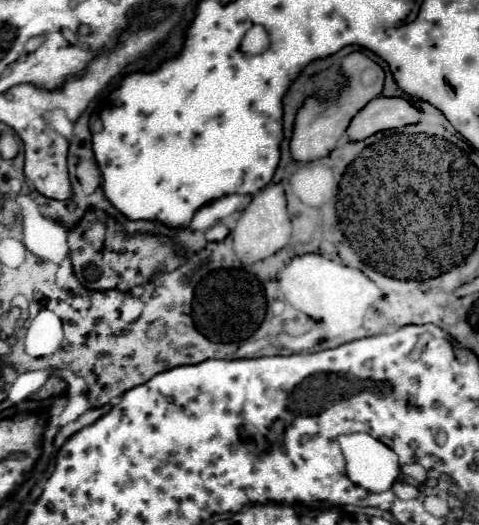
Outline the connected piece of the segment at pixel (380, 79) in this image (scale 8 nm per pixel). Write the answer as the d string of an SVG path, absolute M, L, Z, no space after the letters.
M353 51L347 57L343 57L341 69L349 77L349 85L345 87L345 91L341 93L341 97L335 103L323 103L323 101L315 99L315 97L309 97L305 101L305 105L299 109L299 113L297 113L295 129L293 129L293 137L291 137L291 155L297 161L311 161L311 159L323 157L329 151L333 151L337 147L339 139L345 135L351 119L371 99L375 99L383 91L385 71L375 61L371 61L365 53Z

